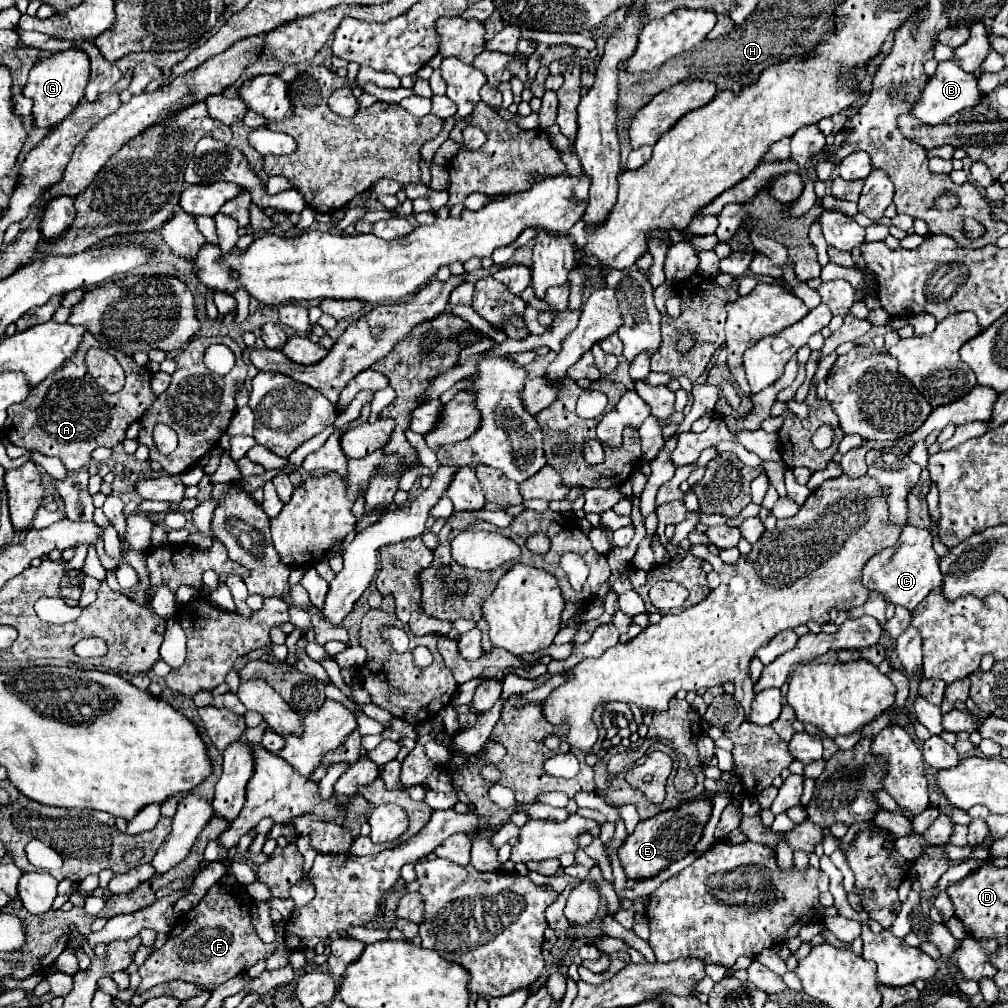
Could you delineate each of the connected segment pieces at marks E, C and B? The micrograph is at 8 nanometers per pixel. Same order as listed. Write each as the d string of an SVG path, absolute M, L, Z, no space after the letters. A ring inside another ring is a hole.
M699 797L689 803L683 803L677 809L669 809L651 819L639 821L635 831L625 839L625 843L617 851L625 875L635 881L655 877L659 871L669 867L677 857L685 857L687 853L691 853L693 845L699 841L701 831L703 831L705 823L709 821L709 817L711 817L711 801L705 797ZM675 819L679 823L677 829L675 829Z
M905 525L901 531L901 537L897 539L897 545L893 547L893 553L887 561L887 549L873 555L865 569L863 569L863 583L867 589L883 593L883 597L895 605L903 605L909 611L915 609L931 589L939 587L943 583L943 575L939 571L939 555L933 551L931 545L931 533L929 529L919 529L913 525Z
M943 61L937 65L937 71L933 75L933 79L929 77L927 85L923 87L923 95L915 101L911 115L915 119L921 119L925 125L937 125L945 119L949 119L951 115L977 105L981 93L977 89L977 79L973 73L965 73L957 63L953 61Z

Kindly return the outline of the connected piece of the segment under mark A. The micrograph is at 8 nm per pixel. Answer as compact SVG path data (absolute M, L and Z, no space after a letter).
M87 331L81 345L77 347L77 353L65 361L65 365L61 365L61 369L55 369L45 381L41 381L37 387L33 387L29 391L29 397L25 397L25 401L21 403L15 403L7 409L7 421L5 421L5 435L7 439L17 445L17 447L23 447L23 449L29 449L29 451L39 451L43 455L51 455L51 457L59 457L63 461L63 465L69 469L69 471L79 471L83 465L87 465L87 461L91 459L91 451L97 449L97 447L115 447L119 445L123 439L125 439L125 431L127 427L137 421L143 411L157 399L157 395L149 389L149 381L151 381L151 373L147 367L141 367L133 361L133 357L129 355L123 355L119 351L111 351L115 355L115 359L119 361L119 365L125 369L127 373L127 381L125 381L125 387L119 391L119 393L107 393L103 391L101 387L95 385L95 381L91 379L87 367L83 365L83 357L85 357L85 351L89 347L99 347L101 343Z

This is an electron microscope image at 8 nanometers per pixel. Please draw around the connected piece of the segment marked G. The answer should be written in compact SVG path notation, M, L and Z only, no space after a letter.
M71 47L67 51L55 53L45 57L33 65L29 71L29 81L23 87L23 95L33 99L33 117L37 127L55 127L61 123L73 109L77 107L79 99L85 95L85 87L89 83L89 57L83 49Z

